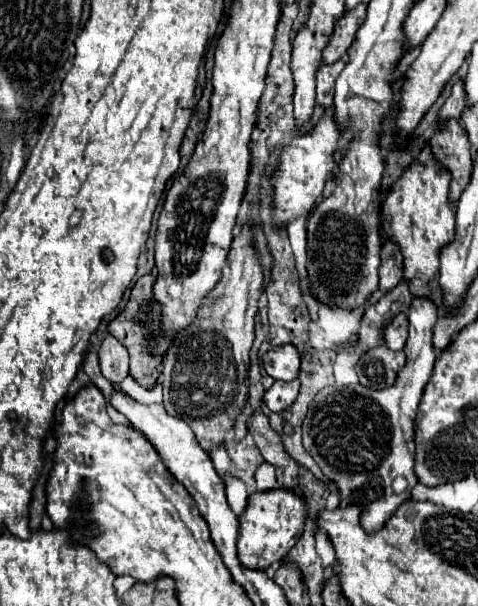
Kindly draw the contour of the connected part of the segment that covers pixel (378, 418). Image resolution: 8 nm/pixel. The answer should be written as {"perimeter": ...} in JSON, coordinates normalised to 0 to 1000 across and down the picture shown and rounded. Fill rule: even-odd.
{"perimeter":[[[864,492],[864,502],[856,508],[856,561],[847,568],[847,587],[851,601],[843,611],[835,611],[831,627],[822,637],[801,640],[801,644],[772,644],[755,634],[734,634],[734,637],[684,637],[663,647],[655,657],[646,680],[634,693],[634,736],[651,749],[651,756],[667,766],[672,779],[697,792],[718,818],[722,832],[755,832],[764,838],[755,851],[755,865],[764,868],[768,878],[793,875],[818,848],[839,835],[860,818],[860,805],[872,799],[872,785],[864,782],[864,756],[868,756],[868,686],[872,673],[885,653],[885,640],[893,637],[906,601],[914,594],[914,581],[902,564],[902,541],[914,531],[914,508],[897,492]],[[839,785],[851,792],[851,809],[839,815],[826,815],[818,805],[818,795]]]}

